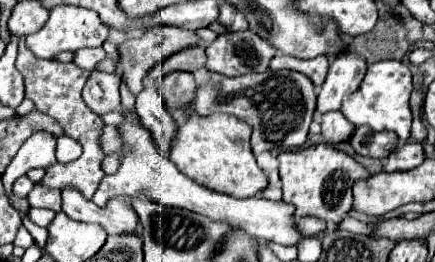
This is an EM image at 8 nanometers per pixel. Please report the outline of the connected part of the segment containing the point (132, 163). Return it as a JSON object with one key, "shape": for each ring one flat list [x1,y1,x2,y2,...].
{"shape":[[125,112,123,122,117,126,121,134,121,144,127,148,121,154,121,166,113,176,105,176,99,184,99,190,93,196,93,202,101,208,107,206,111,198,137,198,137,196,147,196,149,200,157,202,159,206,165,208,183,208,191,210,203,216,209,216,211,220,223,220,235,228,245,230,249,236,263,240,263,242,273,242,281,246,297,246,303,236,297,230,295,224,295,208,285,202,271,202,265,198,245,198,237,200,227,194,215,194,213,190,207,190,205,186,199,186,197,182,191,182,185,174,177,170,177,166,165,158,159,150,155,150,155,144,151,142,149,130,145,130,137,118,135,112]]}

